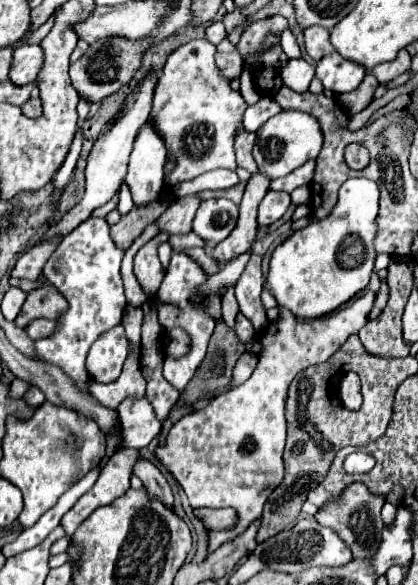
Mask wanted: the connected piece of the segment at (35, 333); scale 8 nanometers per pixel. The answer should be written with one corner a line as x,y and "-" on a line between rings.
34,319
32,323
28,323
26,333
30,339
40,339
40,337
52,337
52,333
56,333
56,321
50,319

